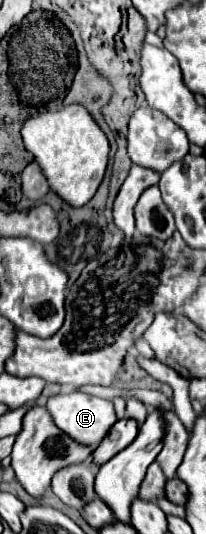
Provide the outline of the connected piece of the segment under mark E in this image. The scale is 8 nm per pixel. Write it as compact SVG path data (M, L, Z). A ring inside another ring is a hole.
M69 392L69 394L57 394L53 398L49 398L47 402L47 410L53 416L55 424L69 434L73 440L81 442L81 444L89 444L89 446L97 446L99 440L103 440L103 436L111 430L111 426L117 422L115 416L115 408L111 400L105 398L97 398L97 396L89 396L83 392Z

